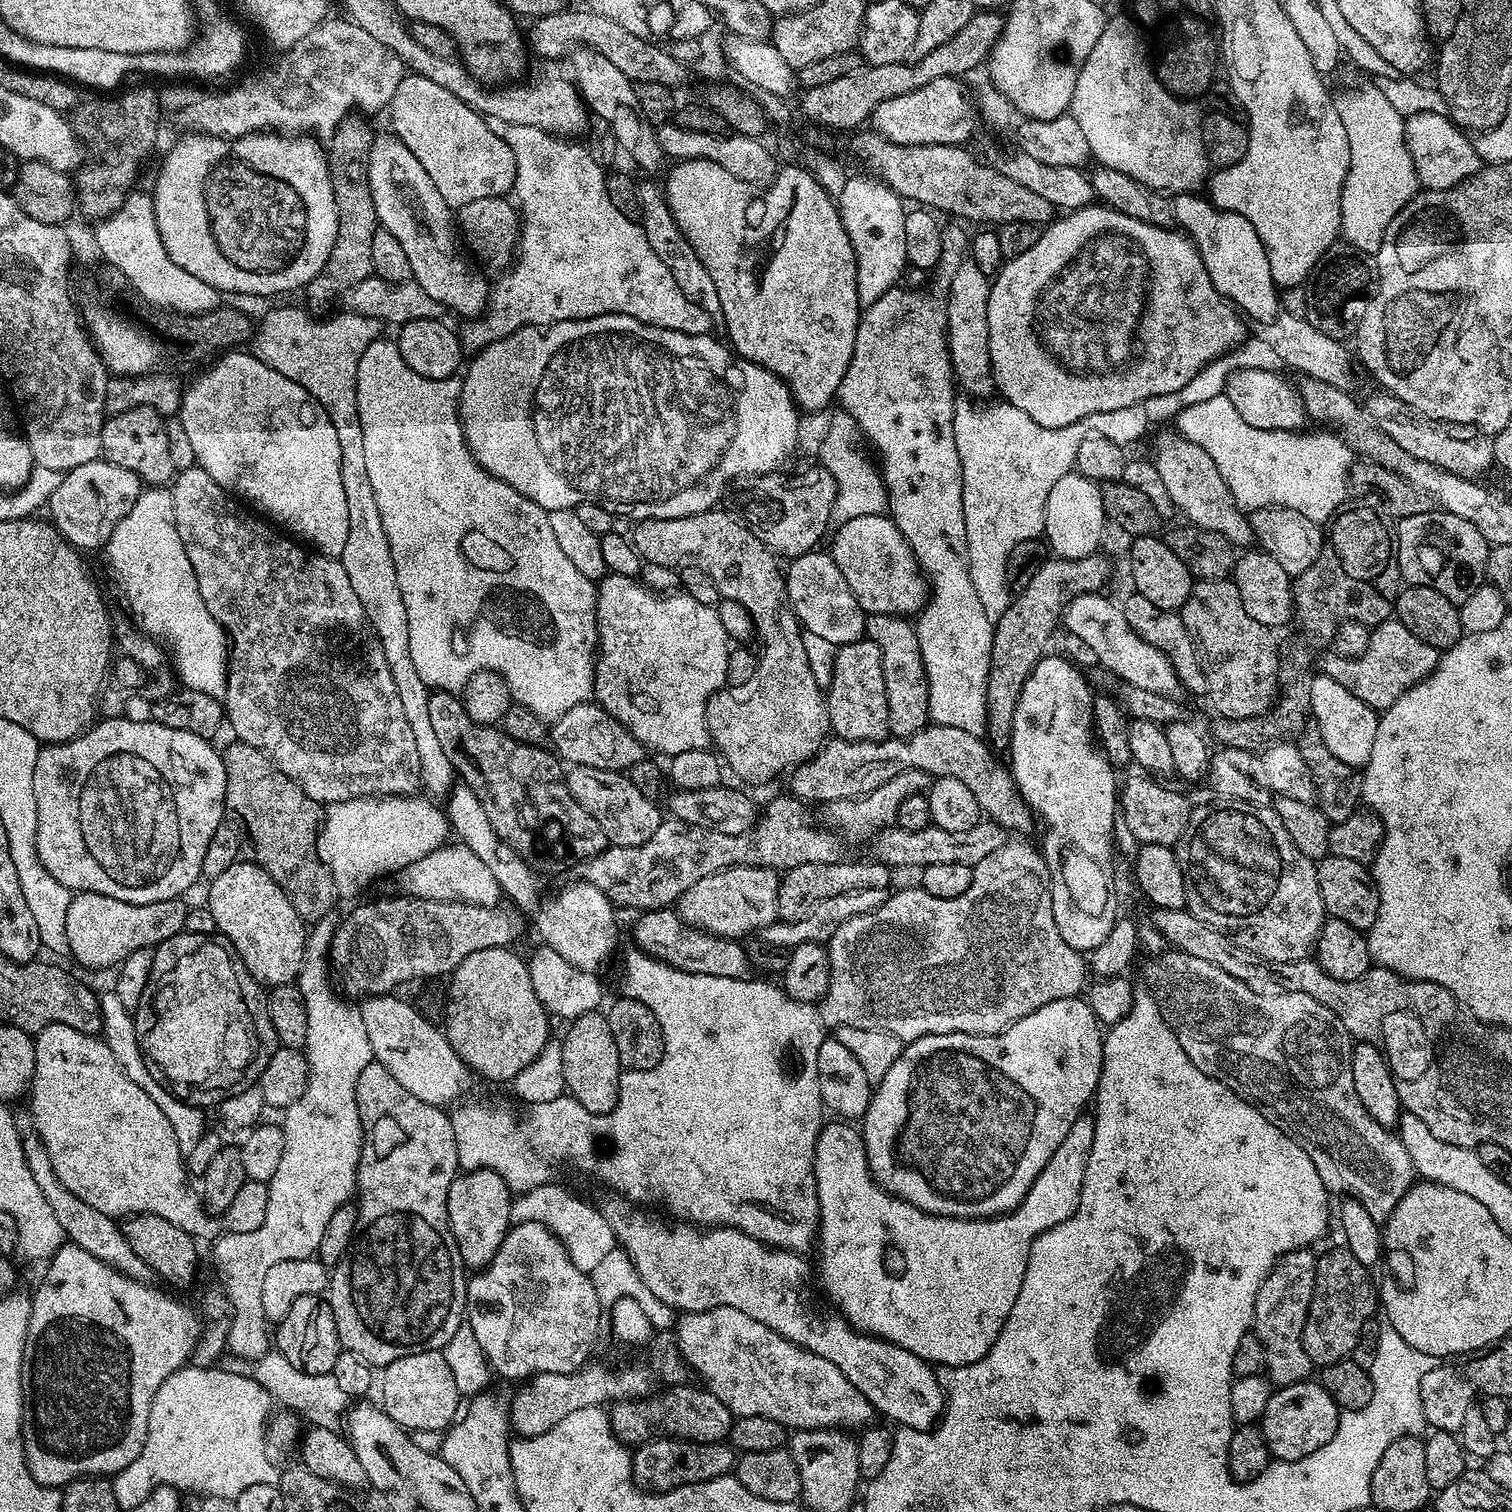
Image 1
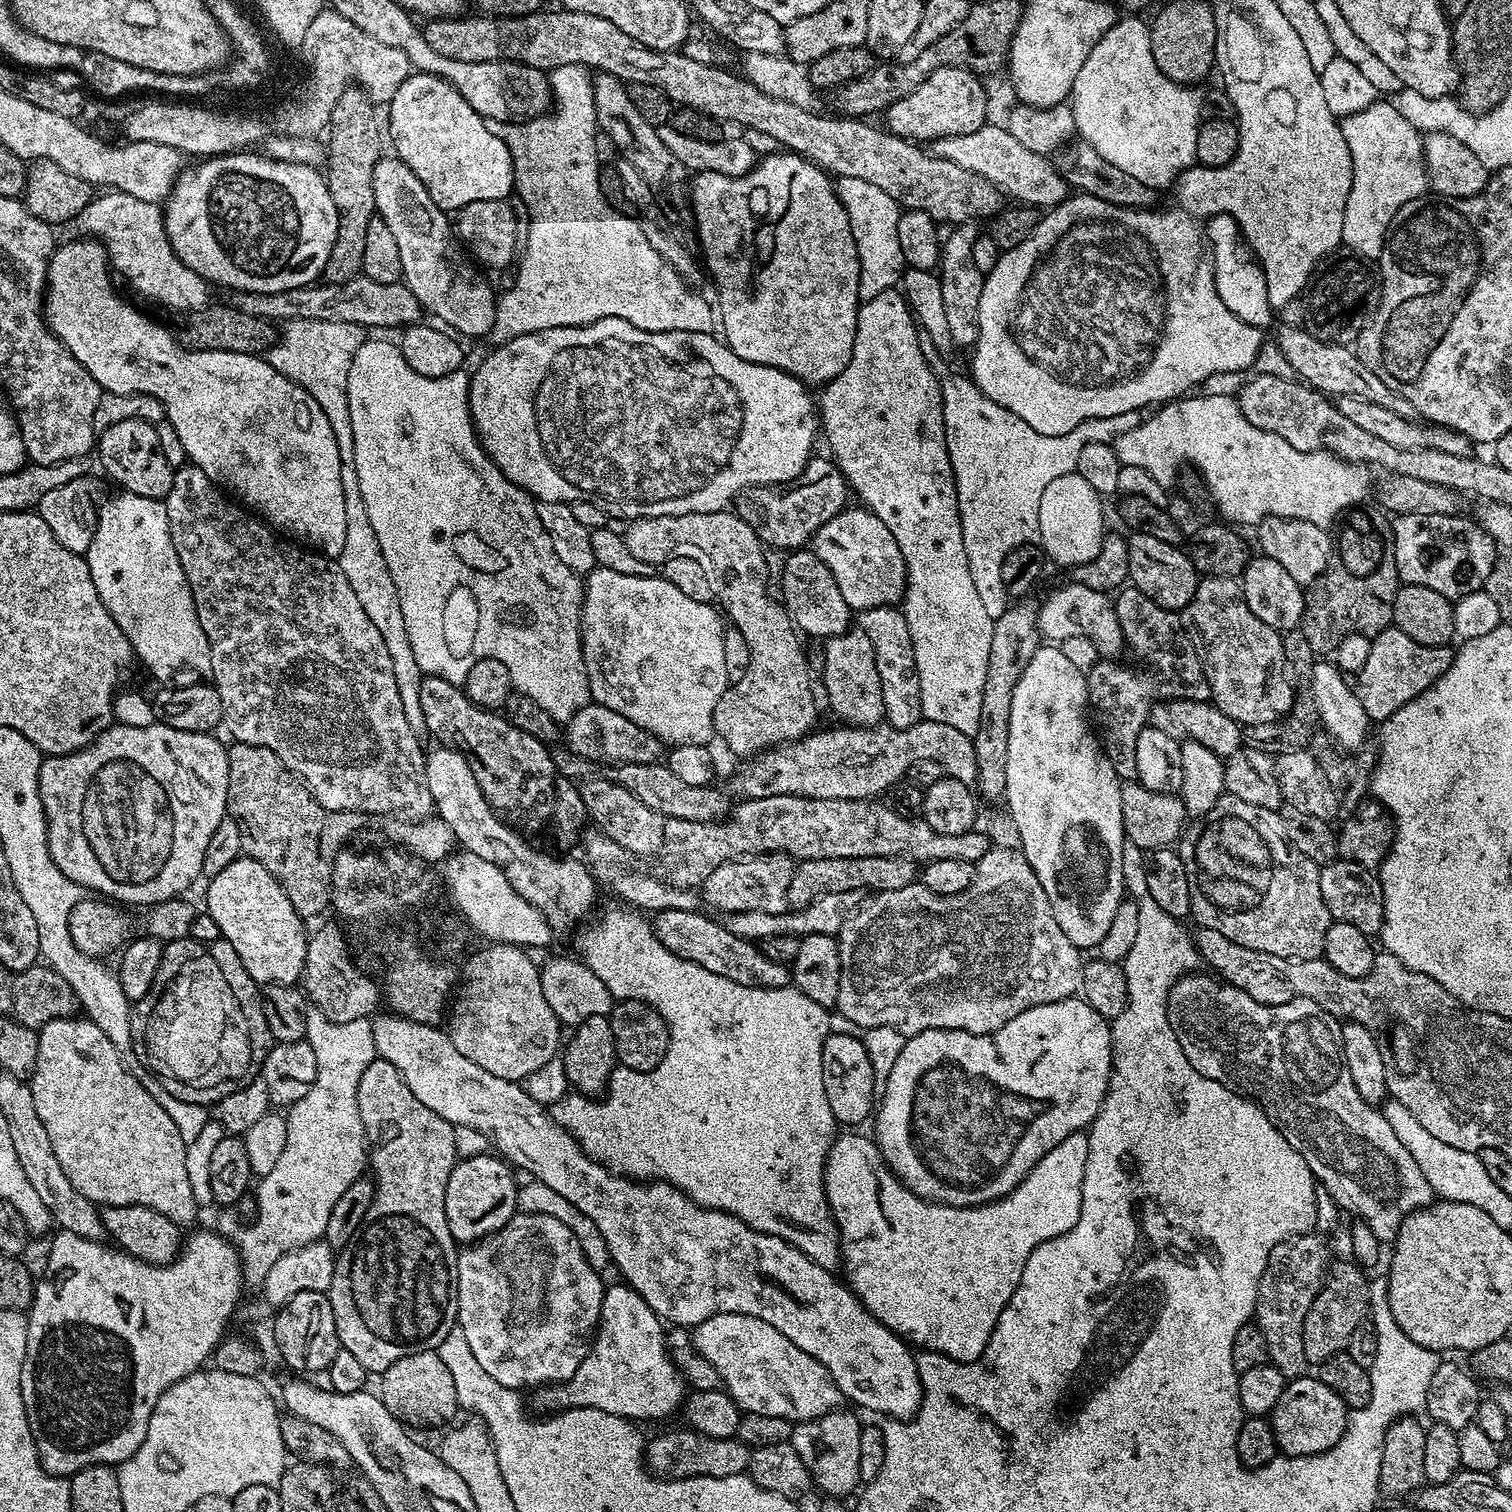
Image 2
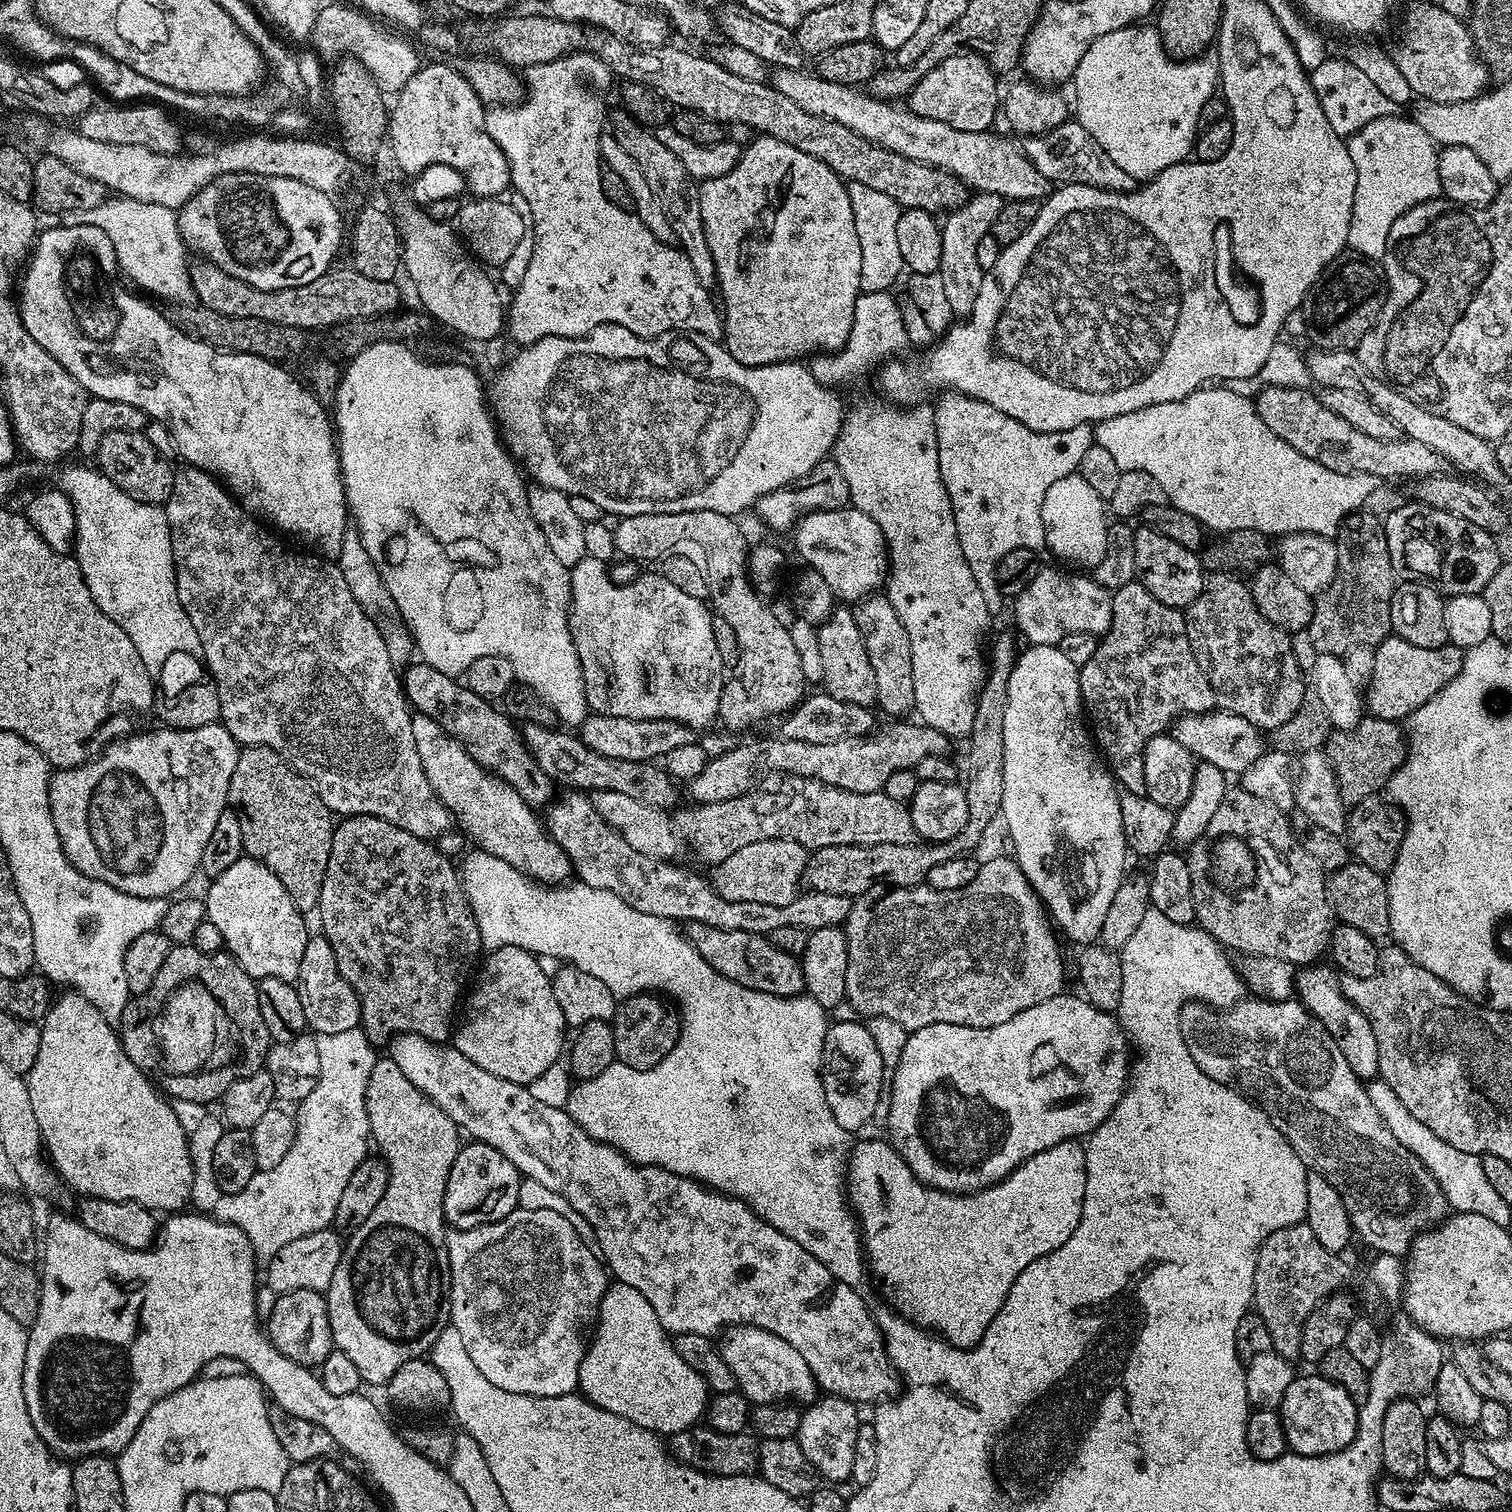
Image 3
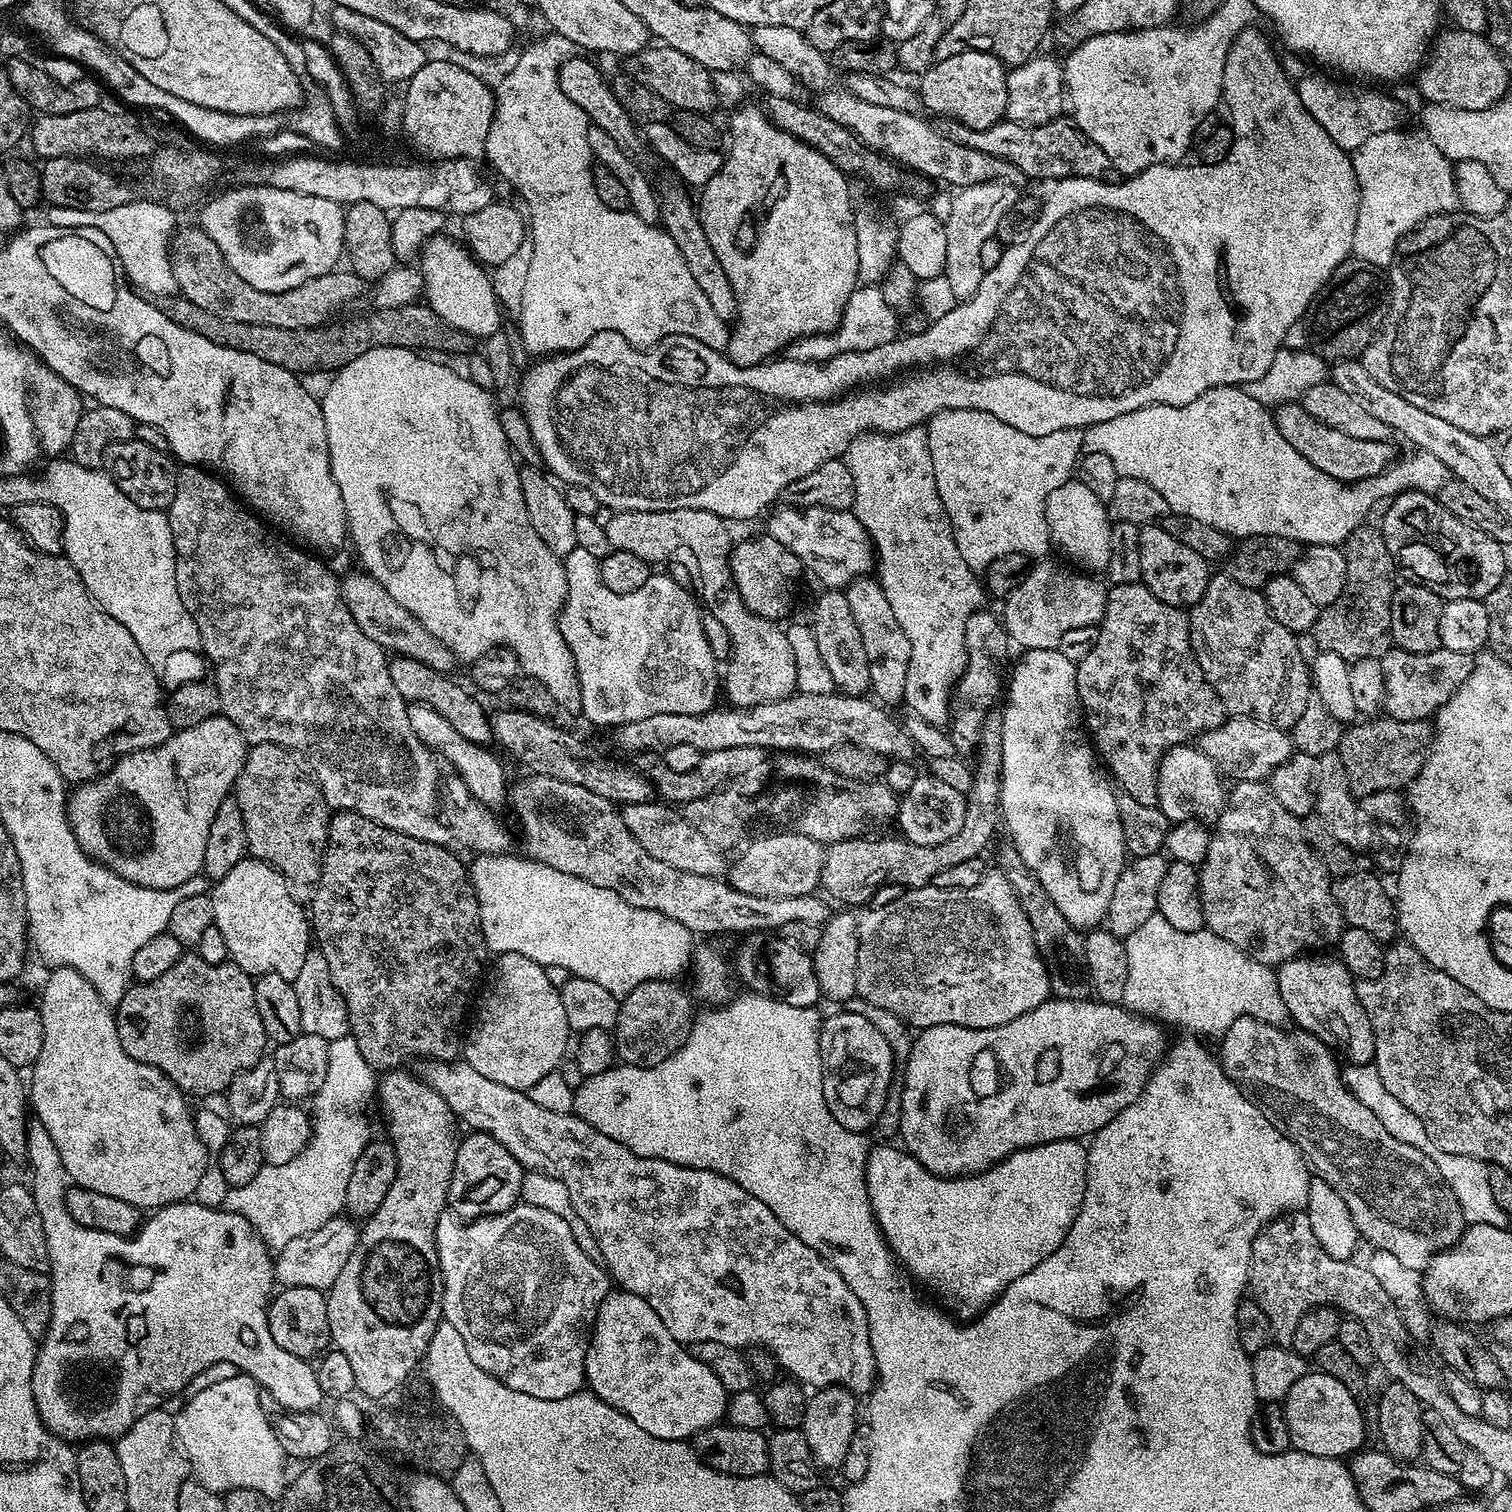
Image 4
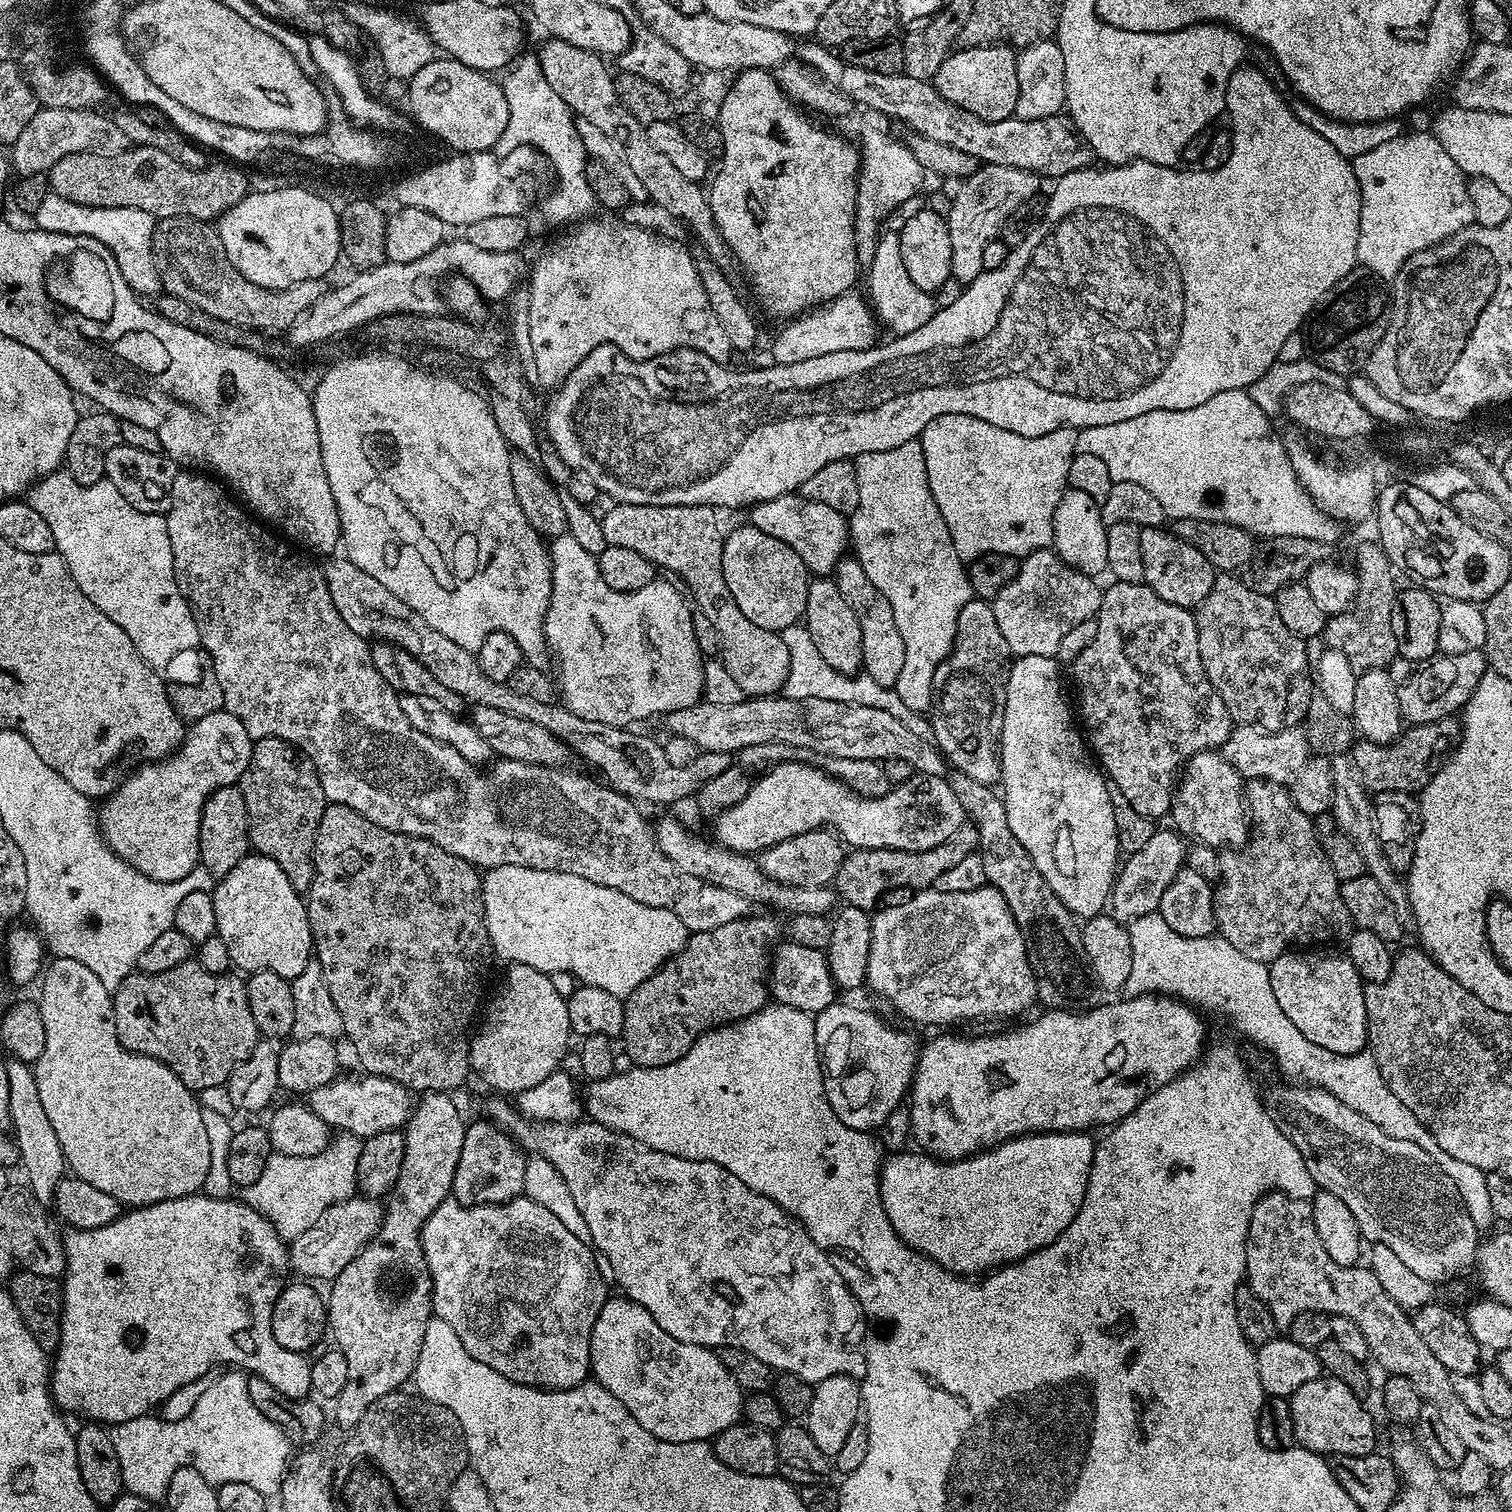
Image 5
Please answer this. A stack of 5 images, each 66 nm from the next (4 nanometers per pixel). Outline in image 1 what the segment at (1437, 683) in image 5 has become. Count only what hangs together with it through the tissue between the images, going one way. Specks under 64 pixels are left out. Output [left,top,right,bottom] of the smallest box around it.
[1322,618,1441,710]

